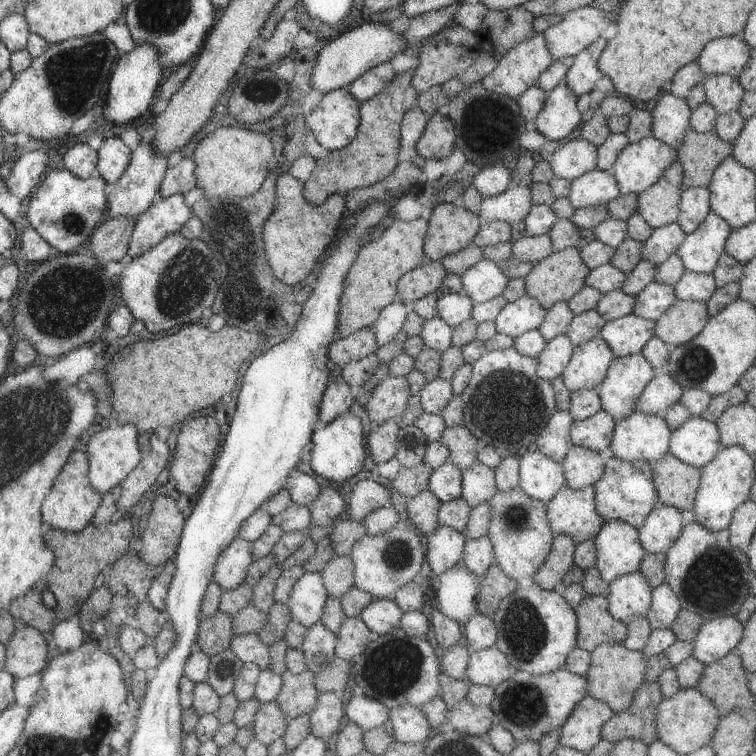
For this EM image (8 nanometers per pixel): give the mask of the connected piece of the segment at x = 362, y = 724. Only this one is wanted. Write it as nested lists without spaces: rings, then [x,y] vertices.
[[[363,694],[351,695],[345,704],[344,716],[348,722],[359,726],[365,732],[384,724],[388,718],[388,710]]]

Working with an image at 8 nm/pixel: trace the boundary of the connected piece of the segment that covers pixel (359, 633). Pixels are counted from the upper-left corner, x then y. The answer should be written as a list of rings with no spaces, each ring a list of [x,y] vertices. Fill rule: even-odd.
[[[345,617],[335,633],[334,657],[350,662],[366,648],[369,633],[358,617]]]

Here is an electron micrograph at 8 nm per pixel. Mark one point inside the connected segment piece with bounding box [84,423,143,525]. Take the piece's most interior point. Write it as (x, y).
(112, 453)

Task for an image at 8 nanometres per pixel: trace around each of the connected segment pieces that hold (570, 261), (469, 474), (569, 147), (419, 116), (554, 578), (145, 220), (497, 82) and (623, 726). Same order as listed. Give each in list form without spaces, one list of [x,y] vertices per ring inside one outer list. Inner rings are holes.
[[[574,247],[555,251],[550,256],[537,262],[531,271],[522,279],[524,294],[528,295],[547,311],[553,304],[560,301],[567,303],[584,286],[585,278],[589,274],[587,266],[581,261],[579,252]]]
[[[475,462],[462,472],[460,477],[460,498],[474,508],[480,503],[486,503],[496,494],[494,470]]]
[[[580,137],[565,142],[547,158],[552,174],[569,181],[596,169],[596,147]]]
[[[414,104],[410,107],[400,121],[400,140],[397,154],[397,162],[411,161],[416,155],[415,142],[421,136],[428,117]]]
[[[554,535],[550,552],[539,569],[532,575],[533,583],[544,590],[557,590],[563,576],[572,568],[575,549],[573,540],[566,535]]]
[[[178,193],[153,201],[134,222],[126,249],[127,256],[134,258],[165,236],[178,232],[193,215],[191,208],[185,204],[184,196]]]
[[[542,15],[535,17],[532,21],[533,31],[536,33],[532,38],[523,40],[520,44],[513,46],[507,53],[503,54],[496,63],[495,68],[487,74],[480,84],[483,89],[496,93],[497,95],[517,99],[525,90],[528,90],[537,81],[537,78],[552,64],[550,53],[545,47],[545,40],[542,33],[556,24],[563,17],[555,15]]]
[[[644,681],[634,692],[627,710],[614,713],[600,726],[603,740],[616,743],[625,738],[641,740],[651,744],[656,738],[655,707],[663,700],[656,682]]]

